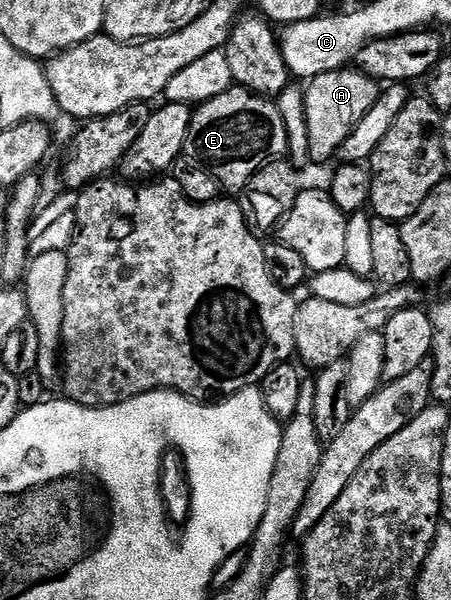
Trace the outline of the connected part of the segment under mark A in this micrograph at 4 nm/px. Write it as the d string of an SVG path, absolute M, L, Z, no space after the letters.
M347 67L309 78L304 92L311 162L333 162L339 147L344 143L344 139L348 139L356 123L360 123L360 119L364 119L364 115L372 111L380 92L380 85L368 75L364 75L361 69Z

